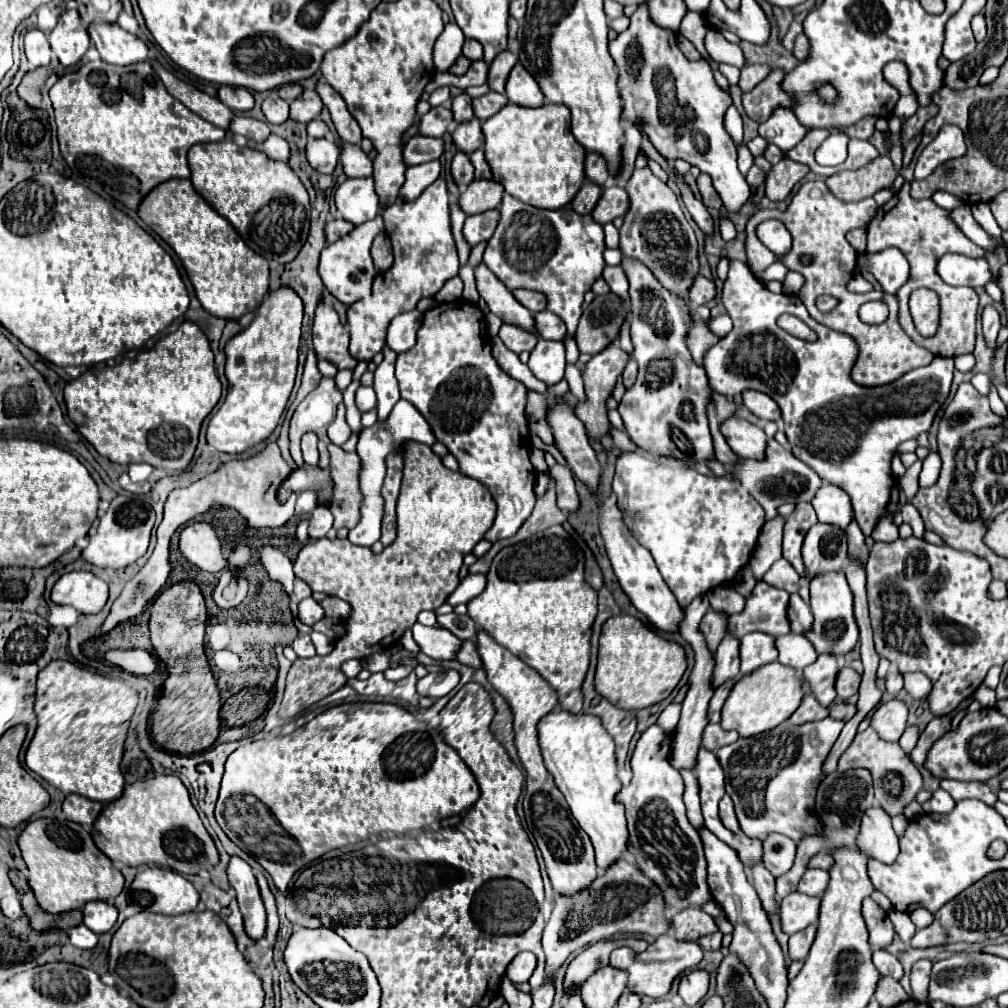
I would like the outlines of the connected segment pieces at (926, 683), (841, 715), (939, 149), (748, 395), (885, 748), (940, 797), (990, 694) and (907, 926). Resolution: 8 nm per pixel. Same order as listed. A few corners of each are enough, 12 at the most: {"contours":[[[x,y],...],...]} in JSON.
{"contours":[[[907,673],[905,691],[913,699],[925,701],[931,681],[921,673]],[[831,703],[829,717],[849,721],[855,705]],[[943,125],[921,151],[915,175],[925,179],[933,169],[965,153],[963,131]],[[745,391],[743,405],[763,421],[779,421],[781,411],[769,395]],[[873,727],[857,733],[837,771],[865,767],[875,803],[901,813],[921,789],[919,769]],[[937,789],[923,803],[925,813],[949,813],[953,797]],[[981,685],[973,695],[983,707],[995,705],[995,691]],[[889,911],[889,919],[901,941],[915,935],[915,925],[907,913]]]}

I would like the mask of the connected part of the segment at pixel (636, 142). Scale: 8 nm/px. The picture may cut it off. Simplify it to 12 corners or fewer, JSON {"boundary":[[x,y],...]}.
{"boundary":[[625,123],[625,175],[621,185],[627,183],[633,161],[642,141],[641,133],[634,125]]}

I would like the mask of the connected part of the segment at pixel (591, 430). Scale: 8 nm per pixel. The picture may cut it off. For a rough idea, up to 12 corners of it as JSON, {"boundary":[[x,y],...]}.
{"boundary":[[617,341],[585,363],[587,399],[573,411],[597,455],[607,447],[607,399],[631,355]]}

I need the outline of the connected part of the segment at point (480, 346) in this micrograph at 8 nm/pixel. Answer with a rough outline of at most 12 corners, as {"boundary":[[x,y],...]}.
{"boundary":[[475,303],[431,307],[397,355],[401,399],[497,503],[535,507],[527,387]]}

